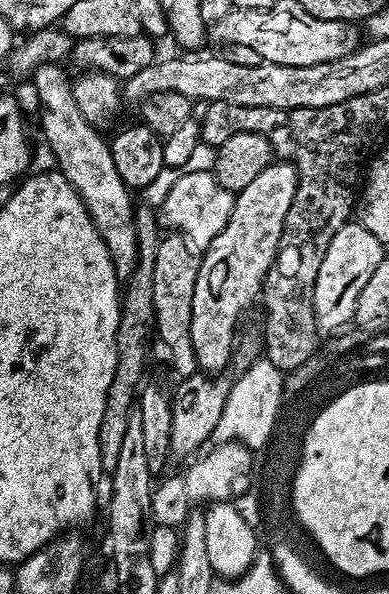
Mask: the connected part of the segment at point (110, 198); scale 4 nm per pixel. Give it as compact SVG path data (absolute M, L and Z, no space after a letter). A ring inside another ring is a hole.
M42 64L31 75L31 82L37 94L39 102L39 120L43 136L57 162L57 170L78 191L83 205L86 207L99 237L105 242L110 257L113 258L116 276L126 280L135 269L135 263L139 260L139 239L135 229L135 202L132 202L132 193L127 185L121 181L121 176L114 165L110 143L98 133L100 132L93 124L89 123L84 114L77 107L76 99L73 98L70 77L61 70L59 64Z

